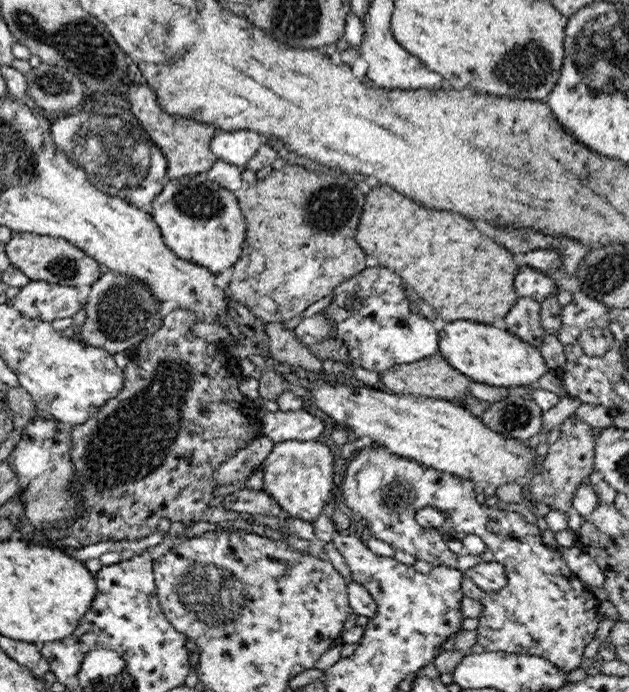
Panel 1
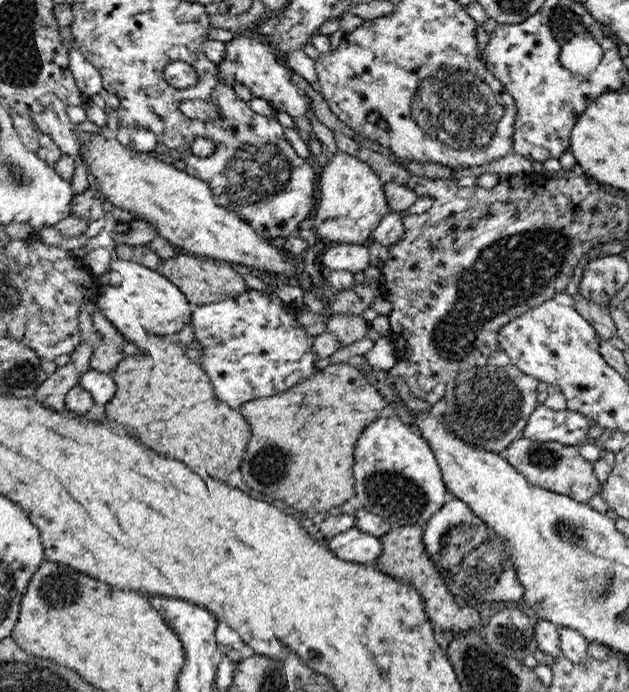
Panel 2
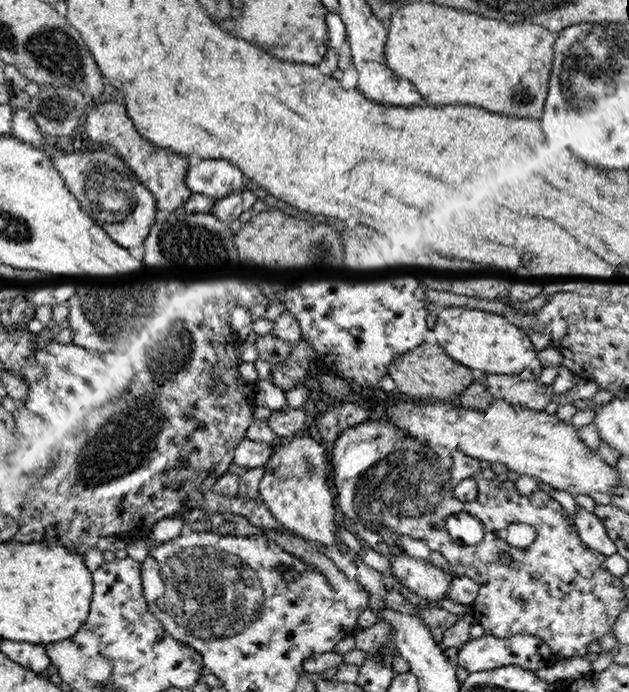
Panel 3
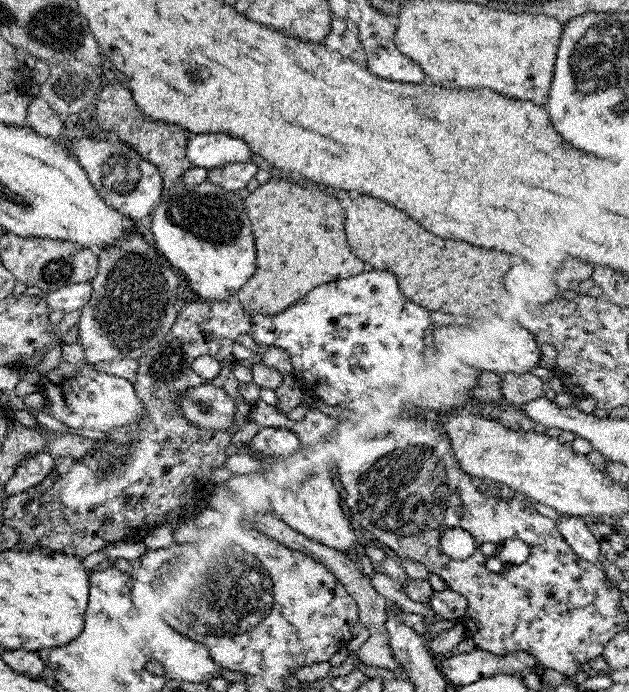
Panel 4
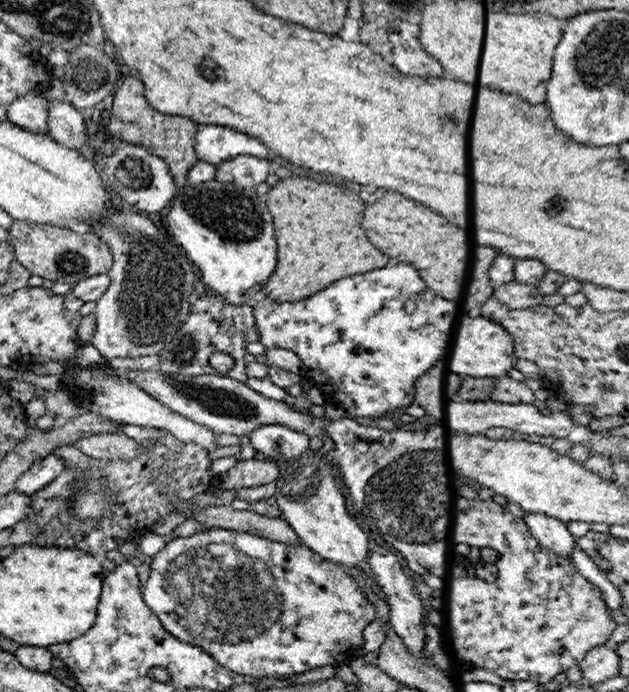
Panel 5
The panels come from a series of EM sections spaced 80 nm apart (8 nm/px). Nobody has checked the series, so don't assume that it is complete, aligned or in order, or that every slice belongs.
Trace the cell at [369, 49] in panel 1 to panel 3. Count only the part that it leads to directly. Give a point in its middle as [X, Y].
[366, 38]

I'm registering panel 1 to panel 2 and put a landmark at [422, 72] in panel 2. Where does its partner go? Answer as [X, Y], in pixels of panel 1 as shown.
[252, 624]

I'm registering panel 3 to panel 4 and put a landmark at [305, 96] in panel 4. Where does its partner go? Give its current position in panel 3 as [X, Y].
[299, 118]

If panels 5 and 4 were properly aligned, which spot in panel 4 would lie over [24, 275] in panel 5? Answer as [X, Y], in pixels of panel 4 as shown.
[13, 281]

